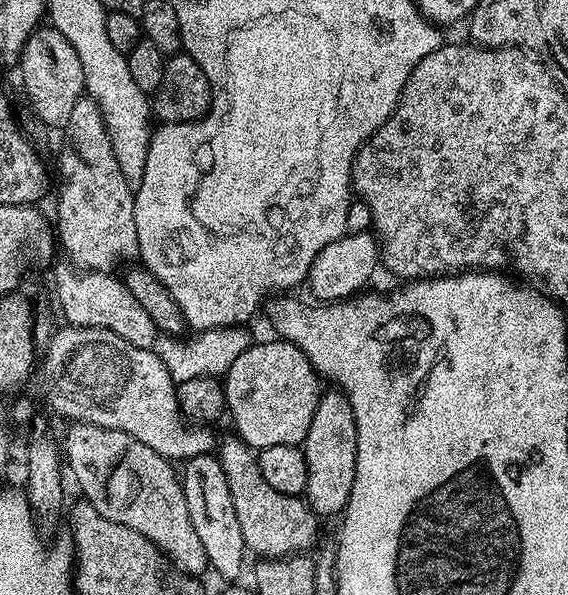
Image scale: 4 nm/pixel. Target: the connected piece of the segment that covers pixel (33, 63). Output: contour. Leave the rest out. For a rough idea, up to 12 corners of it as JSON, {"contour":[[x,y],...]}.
{"contour":[[37,26],[18,63],[32,112],[63,129],[85,95],[78,50]]}

